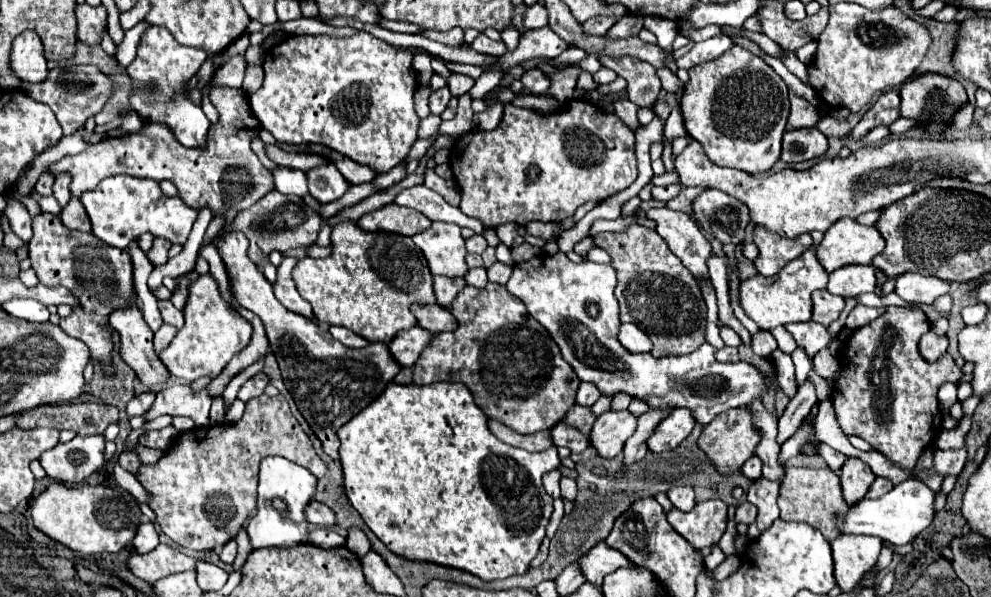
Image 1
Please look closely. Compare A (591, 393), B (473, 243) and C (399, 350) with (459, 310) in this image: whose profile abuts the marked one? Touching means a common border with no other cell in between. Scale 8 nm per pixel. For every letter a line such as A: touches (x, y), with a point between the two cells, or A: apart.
A: touches (576, 392)
B: apart
C: touches (422, 350)

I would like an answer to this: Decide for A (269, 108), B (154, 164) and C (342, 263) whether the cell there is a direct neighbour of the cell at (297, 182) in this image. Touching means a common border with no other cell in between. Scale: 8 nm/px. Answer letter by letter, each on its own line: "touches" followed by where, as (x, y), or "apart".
A: apart
B: touches (272, 179)
C: apart

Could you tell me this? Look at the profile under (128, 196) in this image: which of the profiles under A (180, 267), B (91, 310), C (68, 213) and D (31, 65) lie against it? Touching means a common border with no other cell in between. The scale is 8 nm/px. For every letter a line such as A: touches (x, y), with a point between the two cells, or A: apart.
A: touches (191, 228)
B: touches (106, 242)
C: touches (86, 213)
D: apart

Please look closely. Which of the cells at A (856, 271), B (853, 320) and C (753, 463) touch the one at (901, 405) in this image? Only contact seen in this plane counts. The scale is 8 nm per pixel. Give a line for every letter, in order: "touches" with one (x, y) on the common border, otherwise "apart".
A: apart
B: touches (871, 321)
C: apart

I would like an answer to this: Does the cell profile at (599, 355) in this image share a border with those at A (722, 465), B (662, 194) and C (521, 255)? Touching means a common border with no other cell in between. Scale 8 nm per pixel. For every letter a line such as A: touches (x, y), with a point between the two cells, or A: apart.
A: touches (724, 412)
B: apart
C: touches (528, 260)

